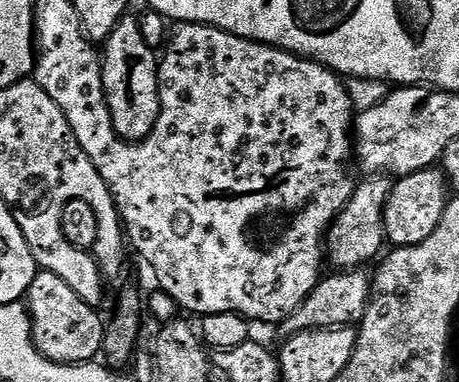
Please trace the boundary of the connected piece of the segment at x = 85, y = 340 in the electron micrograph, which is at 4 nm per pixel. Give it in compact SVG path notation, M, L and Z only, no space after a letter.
M39 271L28 293L28 307L35 345L46 358L62 364L84 364L101 353L106 324L98 317L99 309L84 302L84 298L64 282L64 278Z

